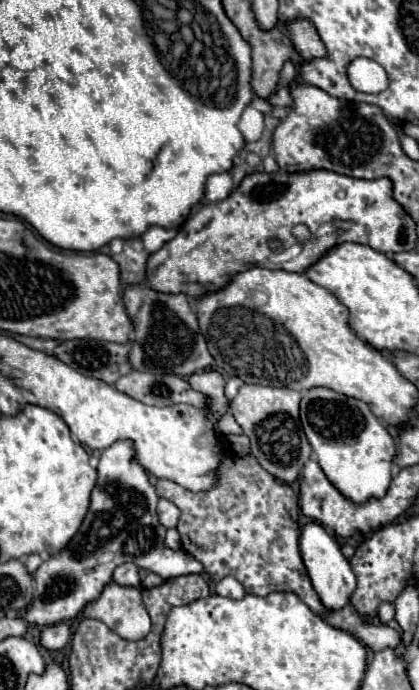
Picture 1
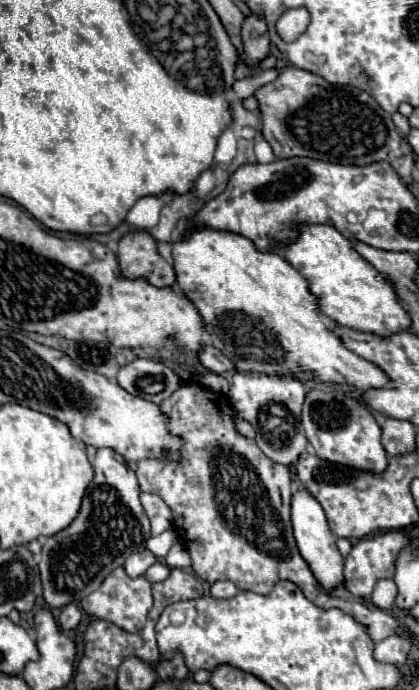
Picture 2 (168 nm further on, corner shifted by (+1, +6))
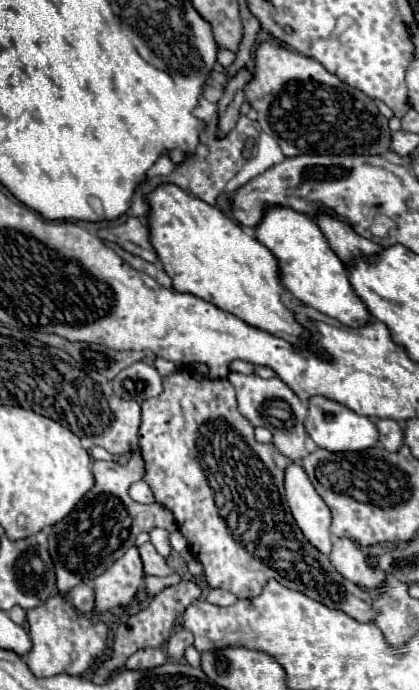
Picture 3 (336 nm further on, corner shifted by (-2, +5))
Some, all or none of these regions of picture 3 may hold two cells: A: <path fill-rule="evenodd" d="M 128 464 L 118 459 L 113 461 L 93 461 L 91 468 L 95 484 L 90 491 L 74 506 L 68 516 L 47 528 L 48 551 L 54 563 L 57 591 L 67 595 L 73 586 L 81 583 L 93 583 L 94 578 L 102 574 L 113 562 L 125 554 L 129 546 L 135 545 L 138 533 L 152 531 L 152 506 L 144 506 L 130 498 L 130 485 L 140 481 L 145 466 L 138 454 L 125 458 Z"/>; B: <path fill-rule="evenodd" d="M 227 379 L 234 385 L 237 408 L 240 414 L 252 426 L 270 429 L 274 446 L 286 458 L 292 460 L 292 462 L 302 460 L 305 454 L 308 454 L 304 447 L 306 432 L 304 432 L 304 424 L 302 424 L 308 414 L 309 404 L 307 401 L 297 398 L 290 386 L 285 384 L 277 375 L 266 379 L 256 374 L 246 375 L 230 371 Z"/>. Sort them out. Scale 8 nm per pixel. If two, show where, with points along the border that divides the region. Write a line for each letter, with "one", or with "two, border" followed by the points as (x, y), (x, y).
A: one
B: one

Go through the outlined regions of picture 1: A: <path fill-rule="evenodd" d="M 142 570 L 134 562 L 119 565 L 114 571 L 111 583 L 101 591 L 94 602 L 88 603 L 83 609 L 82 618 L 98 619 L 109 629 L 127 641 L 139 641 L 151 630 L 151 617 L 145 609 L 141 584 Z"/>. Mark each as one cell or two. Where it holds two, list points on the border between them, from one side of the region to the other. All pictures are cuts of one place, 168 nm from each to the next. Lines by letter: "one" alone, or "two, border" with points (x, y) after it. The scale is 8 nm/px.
A: two, border (112, 580), (123, 585), (141, 586)

